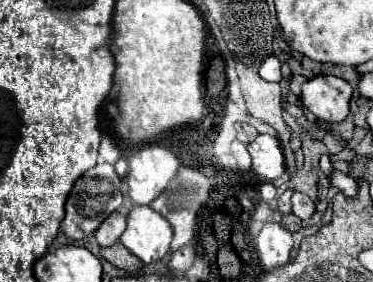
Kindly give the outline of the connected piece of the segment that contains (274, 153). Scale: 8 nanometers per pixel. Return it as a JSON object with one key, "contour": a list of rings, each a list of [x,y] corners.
{"contour":[[[257,135],[249,145],[249,155],[253,159],[253,171],[267,181],[273,181],[277,177],[277,168],[286,171],[285,158],[281,149],[278,136]]]}

